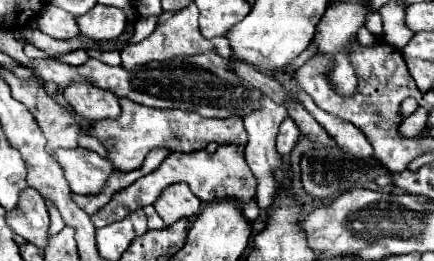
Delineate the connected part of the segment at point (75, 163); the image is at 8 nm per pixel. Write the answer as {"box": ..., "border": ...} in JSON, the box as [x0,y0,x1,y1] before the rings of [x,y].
{"box":[54,150,116,196],"border":[[[58,150],[54,158],[62,164],[72,192],[84,196],[100,194],[106,186],[106,176],[116,172],[116,166],[110,160],[100,158],[92,150],[88,150],[86,158],[78,150]]]}

